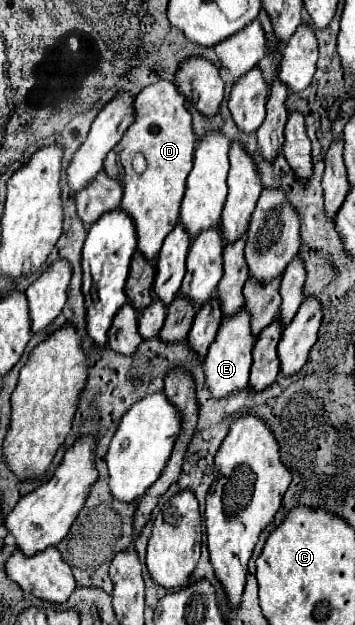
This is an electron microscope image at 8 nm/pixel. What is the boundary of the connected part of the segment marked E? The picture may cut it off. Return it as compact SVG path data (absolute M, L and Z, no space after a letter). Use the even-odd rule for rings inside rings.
M242 306L240 312L232 316L222 318L222 326L216 332L218 336L212 342L212 348L208 348L204 370L206 370L206 384L214 398L224 398L234 390L242 390L248 384L248 374L252 366L252 348L256 338L252 336L250 328L250 312Z

